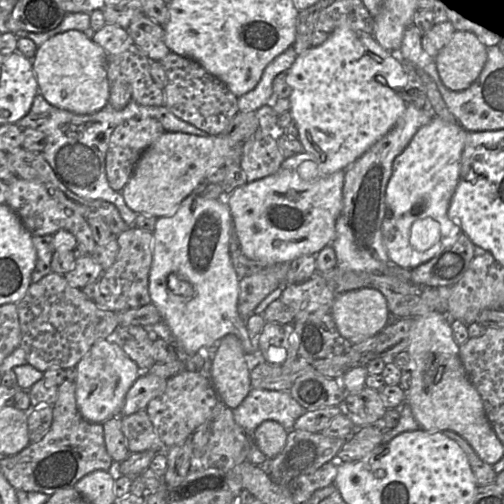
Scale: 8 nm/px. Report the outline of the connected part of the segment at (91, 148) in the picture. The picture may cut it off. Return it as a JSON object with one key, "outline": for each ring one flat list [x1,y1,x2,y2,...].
{"outline":[[41,94,34,98,28,114,15,124,20,128,34,128,46,135,47,144,42,152,60,182,79,197,90,200,105,200,116,206,122,219,130,227,134,225,138,213,131,210,121,192,113,190,106,176,106,153,112,132,128,119,155,118,165,131,182,132,201,137,210,136,205,131,176,117,167,107,145,106,131,100,124,108,114,109,109,103,92,114,75,114,51,105]]}

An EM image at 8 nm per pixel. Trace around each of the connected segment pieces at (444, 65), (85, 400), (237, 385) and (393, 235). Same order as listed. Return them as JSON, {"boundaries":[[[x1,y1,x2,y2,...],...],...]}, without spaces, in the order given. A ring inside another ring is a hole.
{"boundaries":[[[457,28,435,57,440,78,452,91,469,88,479,77,486,60,487,43,467,28]],[[114,337,95,342,76,365,76,402,81,415,93,423,119,417,125,397,142,375,142,370,123,350]],[[228,334,224,336,214,349,208,349,213,351,213,361,211,369,211,381,215,388,220,400,231,410,237,408,246,396,251,391,251,378,250,378,250,364,247,362,247,354,242,348,242,344,239,338,235,334]],[[434,116,419,128,408,146,395,158,392,174,386,186,386,211,382,222,383,243,393,264,401,268,414,269,454,244,462,233,459,225,449,218,448,208,459,181,467,132,457,122,449,122]]]}

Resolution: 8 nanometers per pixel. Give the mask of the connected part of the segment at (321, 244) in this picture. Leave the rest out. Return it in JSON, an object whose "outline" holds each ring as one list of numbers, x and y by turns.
{"outline":[[302,151,285,158,276,173,247,182,229,194,232,223,245,256,282,264,301,255,316,256,331,244,343,206,345,170,323,176,319,172,313,156]]}

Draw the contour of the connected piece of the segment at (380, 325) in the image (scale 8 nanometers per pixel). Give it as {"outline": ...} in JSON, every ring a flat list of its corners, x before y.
{"outline":[[374,288,336,294,330,312,348,348,376,335,388,325,386,298]]}

